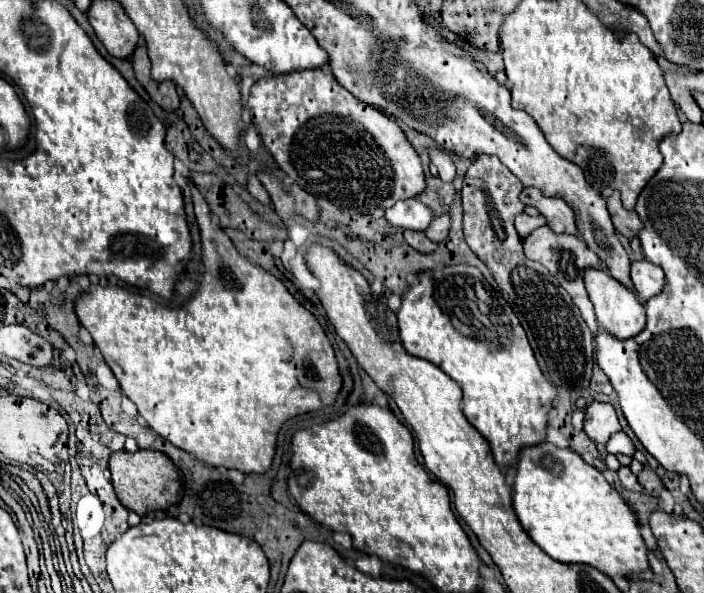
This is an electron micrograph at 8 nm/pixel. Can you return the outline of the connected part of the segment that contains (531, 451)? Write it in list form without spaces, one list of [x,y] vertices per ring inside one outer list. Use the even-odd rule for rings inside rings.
[[[539,443],[533,447],[523,447],[517,461],[517,473],[513,483],[513,509],[529,533],[529,537],[553,559],[561,563],[585,563],[609,577],[637,577],[649,569],[647,545],[643,543],[637,527],[637,517],[623,501],[623,497],[605,481],[603,473],[587,465],[581,455],[571,449],[561,449],[551,443]]]

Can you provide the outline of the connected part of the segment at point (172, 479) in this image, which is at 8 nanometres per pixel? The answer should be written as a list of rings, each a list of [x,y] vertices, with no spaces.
[[[115,451],[109,457],[109,471],[119,501],[129,511],[135,511],[141,517],[147,513],[155,513],[159,509],[167,509],[181,497],[179,471],[171,463],[171,459],[161,451],[135,451],[135,453]]]

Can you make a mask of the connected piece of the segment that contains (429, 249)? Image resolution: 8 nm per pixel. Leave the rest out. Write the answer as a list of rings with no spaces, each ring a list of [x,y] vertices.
[[[405,231],[405,241],[419,253],[433,253],[437,249],[437,243],[429,241],[425,233],[419,233],[419,231]]]

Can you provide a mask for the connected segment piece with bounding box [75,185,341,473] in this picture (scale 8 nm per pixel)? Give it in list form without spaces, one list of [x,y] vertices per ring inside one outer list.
[[[191,185],[191,195],[193,195],[193,205],[195,205],[195,217],[197,217],[197,225],[199,225],[199,233],[201,233],[201,261],[203,261],[203,277],[201,283],[197,287],[197,291],[191,295],[189,301],[185,301],[179,309],[171,309],[165,305],[159,305],[157,301],[131,293],[119,285],[91,285],[89,291],[79,293],[75,297],[75,313],[79,317],[79,323],[91,333],[95,347],[101,351],[101,355],[105,357],[107,365],[111,367],[111,371],[115,373],[121,391],[125,397],[129,397],[137,409],[139,409],[139,417],[143,417],[147,421],[147,425],[157,431],[159,435],[163,435],[167,441],[171,441],[175,447],[185,449],[187,453],[193,453],[197,459],[215,465],[215,467],[227,467],[227,469],[239,469],[243,473],[265,473],[271,467],[273,455],[275,455],[275,441],[277,441],[277,433],[281,429],[281,425],[301,413],[309,413],[309,411],[317,411],[321,407],[333,405],[339,389],[341,389],[341,375],[339,375],[339,367],[335,361],[335,353],[331,347],[331,341],[327,339],[325,331],[321,329],[321,325],[317,323],[317,319],[303,307],[299,305],[299,301],[287,291],[287,287],[271,273],[267,273],[263,267],[249,263],[245,257],[241,257],[235,249],[235,245],[231,243],[231,239],[223,233],[223,229],[215,223],[211,223],[211,213],[209,207],[203,199],[203,195]]]

